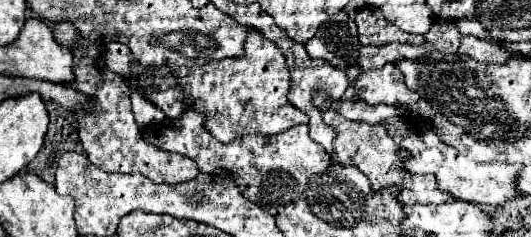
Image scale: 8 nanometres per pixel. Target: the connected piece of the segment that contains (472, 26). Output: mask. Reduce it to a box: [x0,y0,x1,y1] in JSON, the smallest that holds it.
[458,19,500,45]

